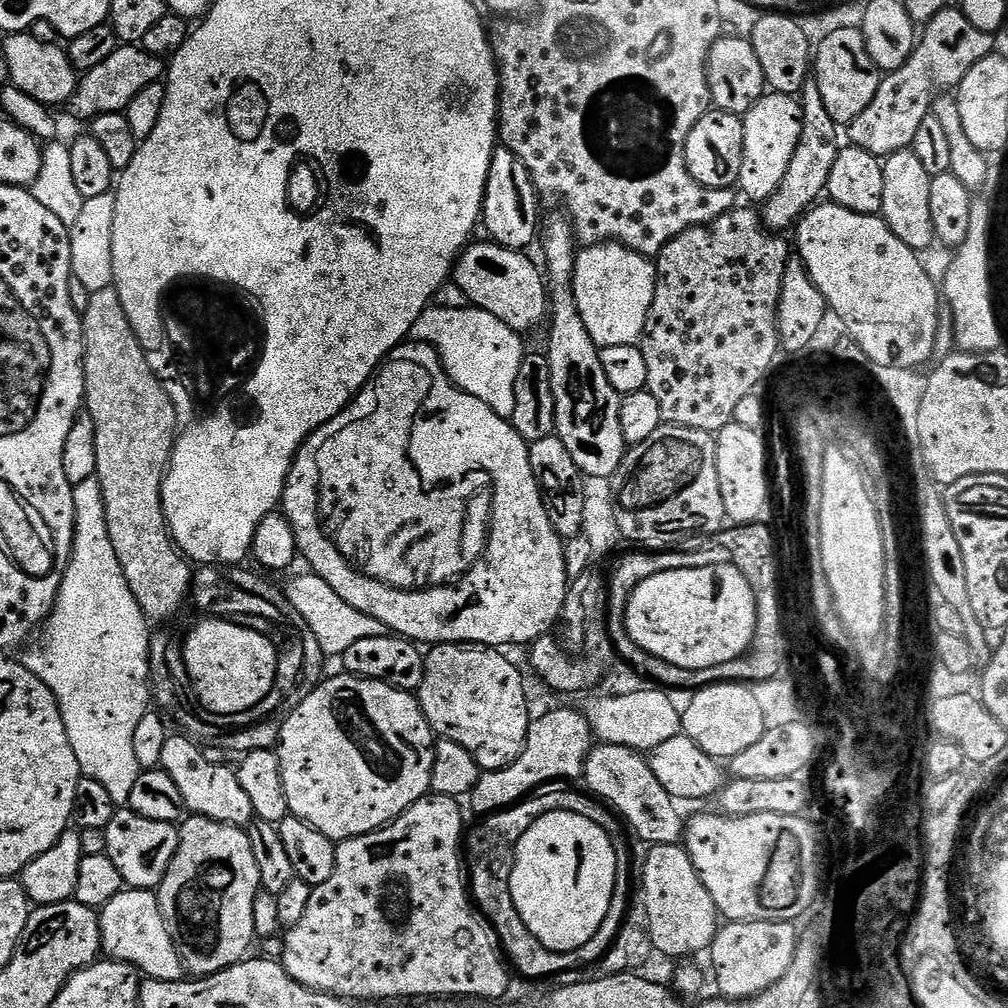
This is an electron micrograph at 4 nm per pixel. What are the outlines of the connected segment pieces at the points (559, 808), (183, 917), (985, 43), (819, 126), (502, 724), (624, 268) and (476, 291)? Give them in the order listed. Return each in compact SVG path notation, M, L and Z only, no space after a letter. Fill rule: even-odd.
M556 786L551 790L537 791L535 794L525 796L523 800L516 801L508 808L501 808L499 812L483 817L476 822L480 824L473 826L472 833L470 833L471 828L467 833L466 843L462 848L462 860L466 865L466 888L470 893L471 903L495 932L499 947L513 969L520 965L520 956L516 956L516 948L512 948L512 944L516 944L516 940L536 940L530 934L530 930L526 930L508 889L510 861L516 843L522 838L522 834L526 834L526 830L530 830L535 820L551 812L573 812L582 818L593 818L592 809L583 808L582 805L572 801L575 796L576 792L572 786Z
M189 815L187 819L179 825L178 850L160 884L158 899L185 973L199 978L213 976L249 955L248 947L256 936L254 902L262 881L243 827L219 824L205 816Z
M947 6L932 20L923 25L915 48L904 65L887 73L881 79L874 94L874 102L858 114L858 118L847 125L846 132L855 147L870 154L887 158L896 152L911 149L918 134L918 126L932 111L934 97L939 88L955 89L966 78L966 74L982 58L993 55L993 33L976 29L959 7Z
M810 78L801 88L800 101L802 107L800 138L798 146L795 148L794 156L791 158L790 166L787 168L786 174L783 176L782 182L777 186L774 194L765 199L763 210L760 210L760 217L763 225L772 232L783 232L782 230L791 229L797 220L810 208L827 189L829 180L830 167L833 165L834 158L840 149L838 142L838 126L833 122L826 112L825 103L822 102L821 91L818 90L817 82L814 78Z
M437 644L427 649L424 673L418 689L420 708L428 725L437 737L458 742L476 759L482 770L504 768L519 756L528 739L528 696L524 693L524 680L520 672L503 656L503 651L489 650L484 646Z
M611 243L594 244L575 257L573 296L587 333L598 348L637 345L643 337L656 289L656 265L649 257Z
M469 243L460 253L454 265L454 284L460 287L467 303L473 308L481 308L486 314L492 314L510 330L526 334L532 326L546 314L546 282L543 273L523 251L515 252L500 244Z

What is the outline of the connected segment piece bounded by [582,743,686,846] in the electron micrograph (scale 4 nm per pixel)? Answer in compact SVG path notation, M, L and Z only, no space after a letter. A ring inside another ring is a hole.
M613 744L595 745L592 751L589 752L587 759L584 762L584 771L582 773L583 780L586 780L587 786L604 801L608 802L623 818L625 824L628 826L631 834L644 842L646 846L670 845L677 844L683 839L683 833L686 827L684 818L681 818L677 808L677 803L672 799L672 796L666 790L663 790L661 783L655 778L653 772L649 768L647 759L633 748L614 746Z

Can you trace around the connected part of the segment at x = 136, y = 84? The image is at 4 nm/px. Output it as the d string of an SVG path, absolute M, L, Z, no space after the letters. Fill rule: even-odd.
M118 46L106 62L98 62L89 72L79 77L78 83L72 93L70 109L76 116L81 116L84 122L91 121L93 116L110 114L111 112L124 112L128 103L146 86L157 83L165 75L166 64L159 56L151 56L139 46Z

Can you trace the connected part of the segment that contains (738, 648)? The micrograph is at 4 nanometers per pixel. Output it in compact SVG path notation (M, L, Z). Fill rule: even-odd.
M719 564L718 566L698 566L698 570L666 570L662 574L654 574L646 578L633 589L628 597L628 603L624 607L624 626L630 638L642 650L650 653L655 659L669 663L670 666L681 668L683 672L697 672L707 668L723 669L727 665L737 663L740 655L747 653L752 647L752 640L756 637L756 598L749 577L740 572L734 565Z

